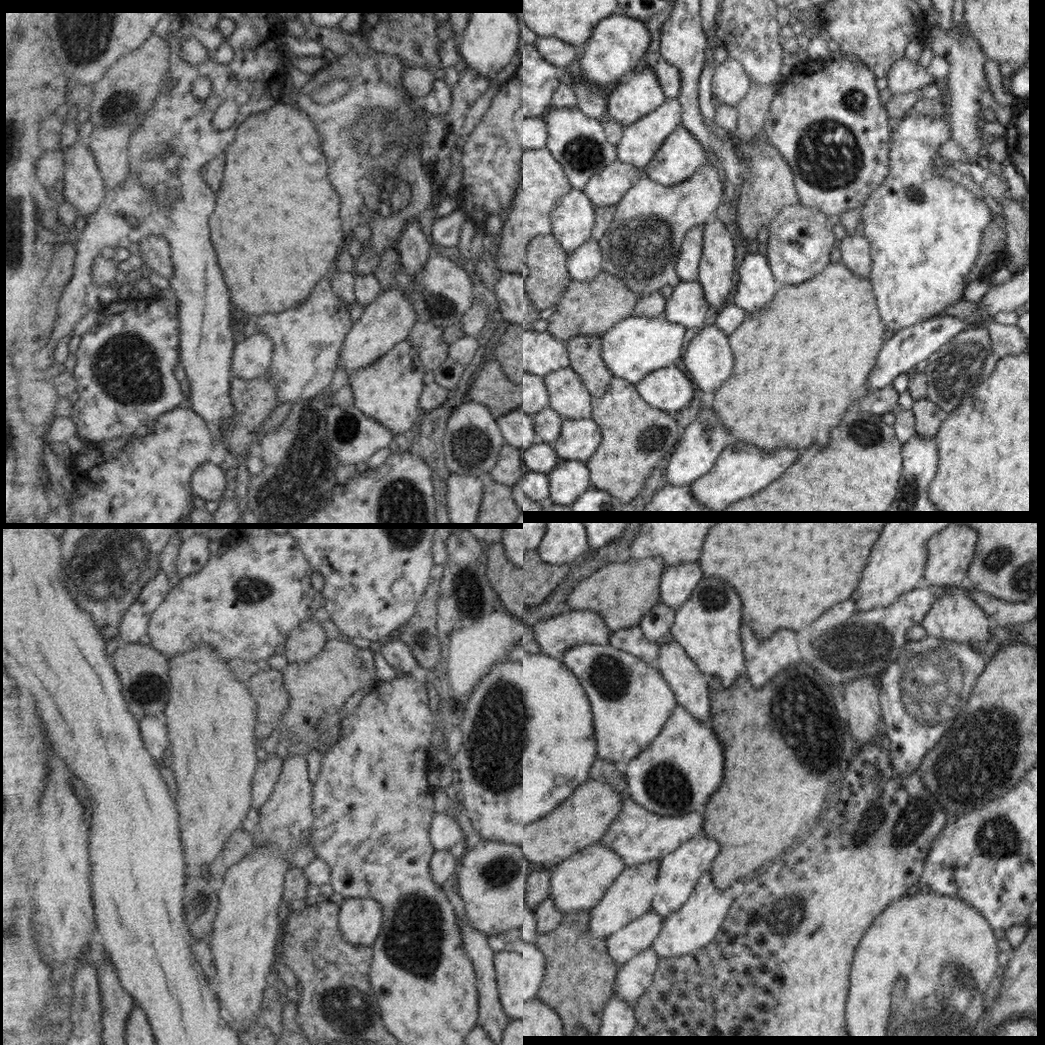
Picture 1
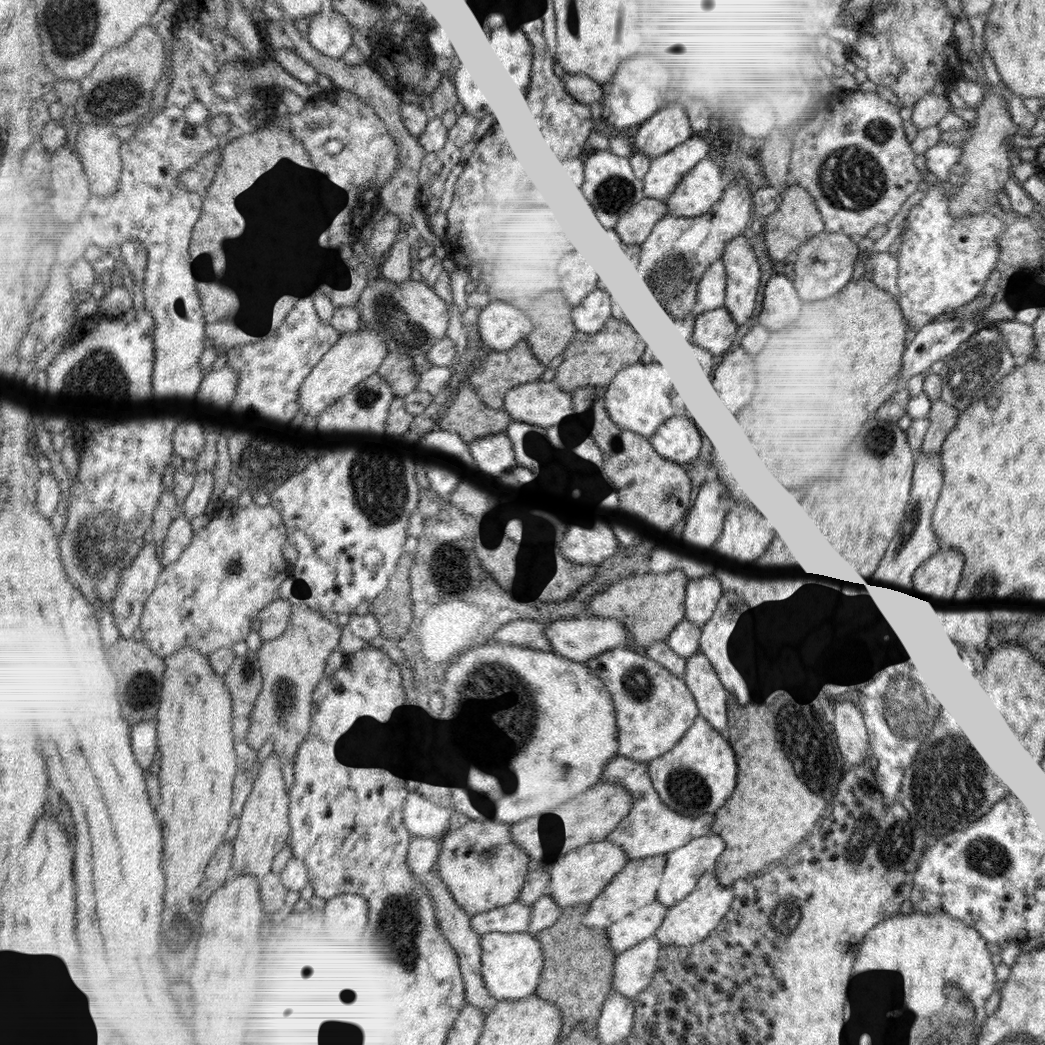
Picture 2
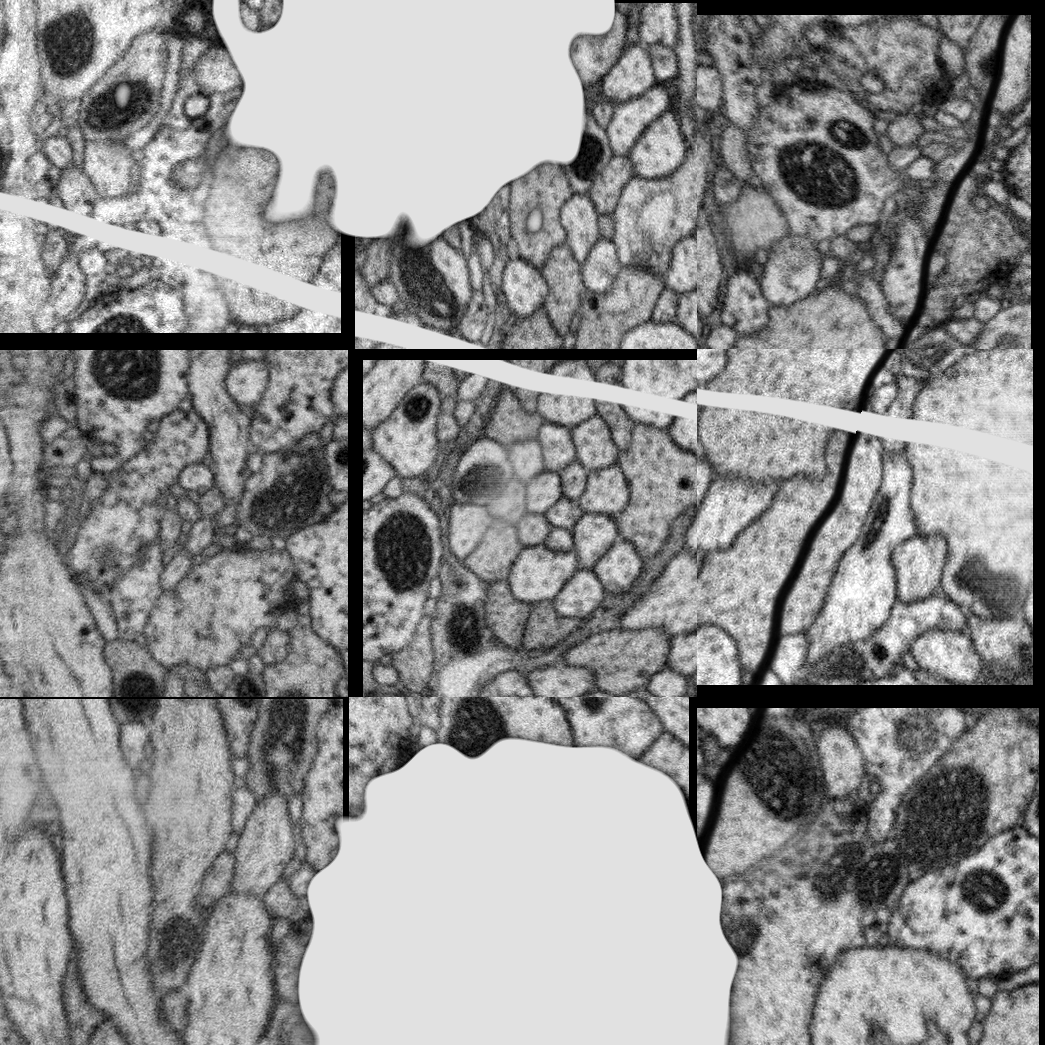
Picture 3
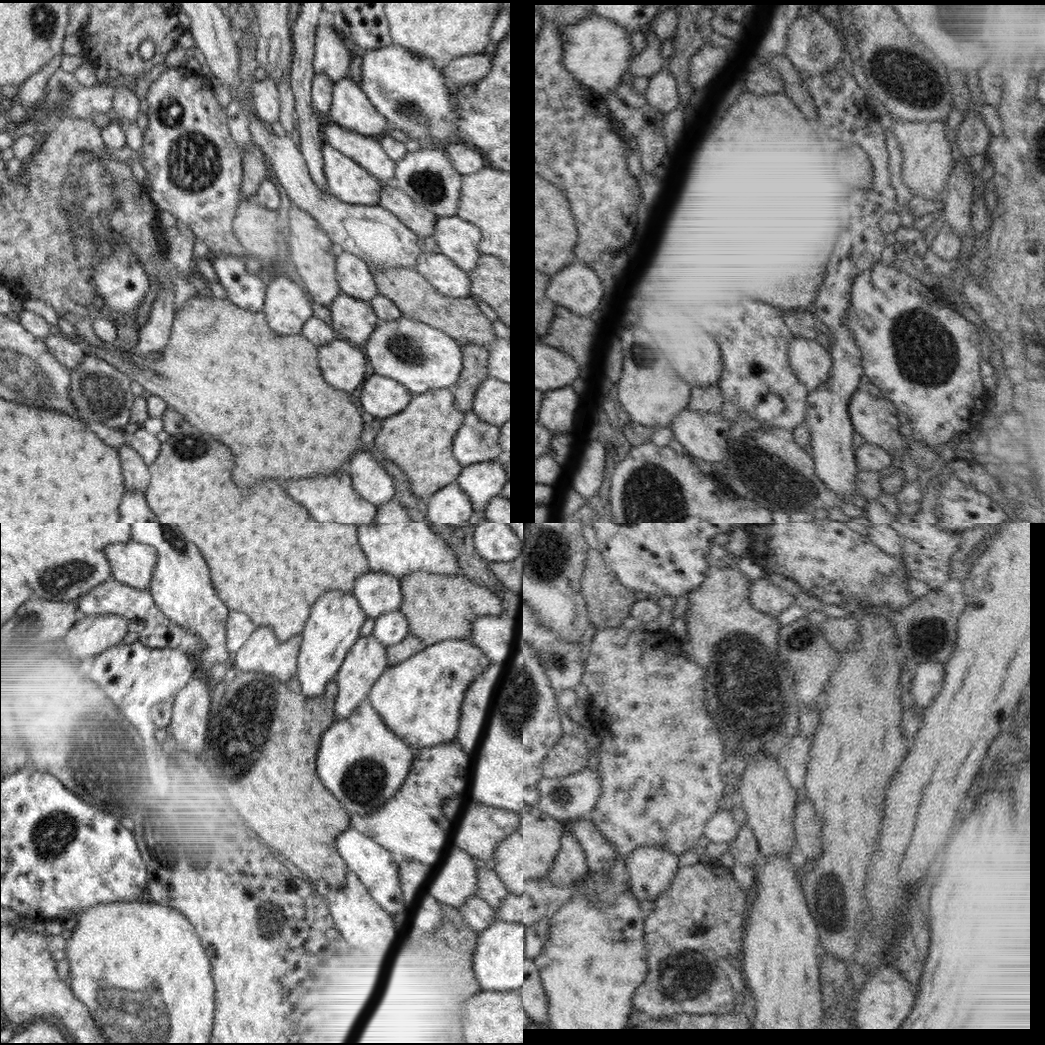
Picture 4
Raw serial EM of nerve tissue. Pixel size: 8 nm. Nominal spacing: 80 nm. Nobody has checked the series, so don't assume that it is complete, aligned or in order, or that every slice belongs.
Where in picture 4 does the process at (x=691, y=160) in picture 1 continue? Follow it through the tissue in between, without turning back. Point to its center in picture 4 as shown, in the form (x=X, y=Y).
(x=349, y=183)

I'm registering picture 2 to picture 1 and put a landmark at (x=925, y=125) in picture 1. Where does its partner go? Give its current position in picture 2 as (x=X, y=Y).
(x=951, y=150)

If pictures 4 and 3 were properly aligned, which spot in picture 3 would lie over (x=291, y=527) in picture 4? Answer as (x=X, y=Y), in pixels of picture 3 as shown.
(x=769, y=557)

